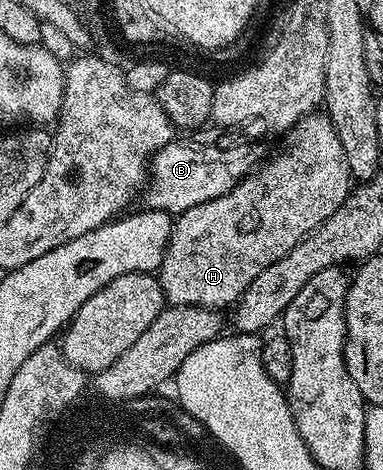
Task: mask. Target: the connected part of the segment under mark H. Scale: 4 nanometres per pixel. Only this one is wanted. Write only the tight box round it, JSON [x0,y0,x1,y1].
[156,112,352,310]

